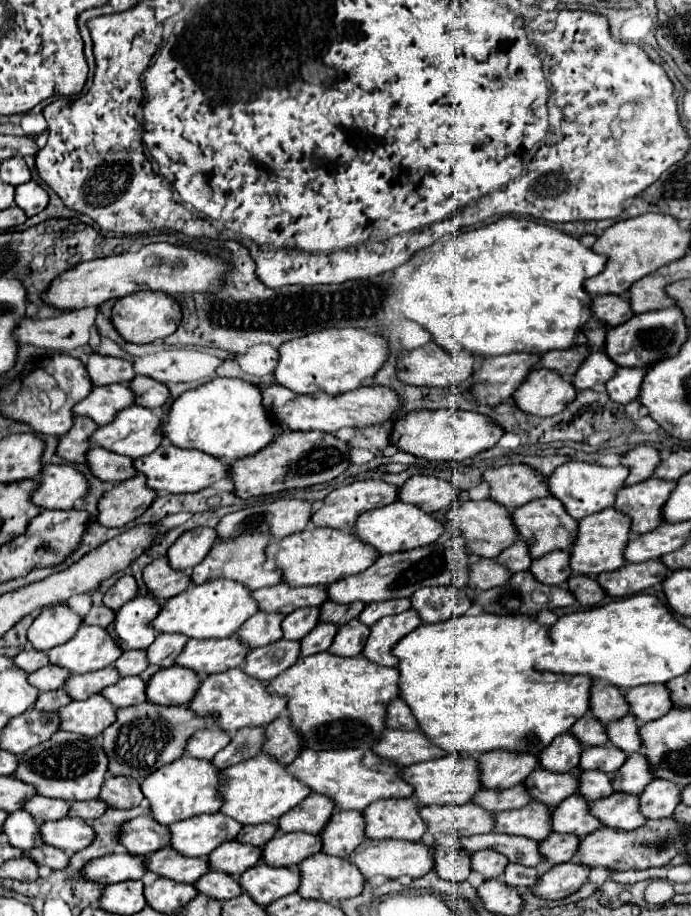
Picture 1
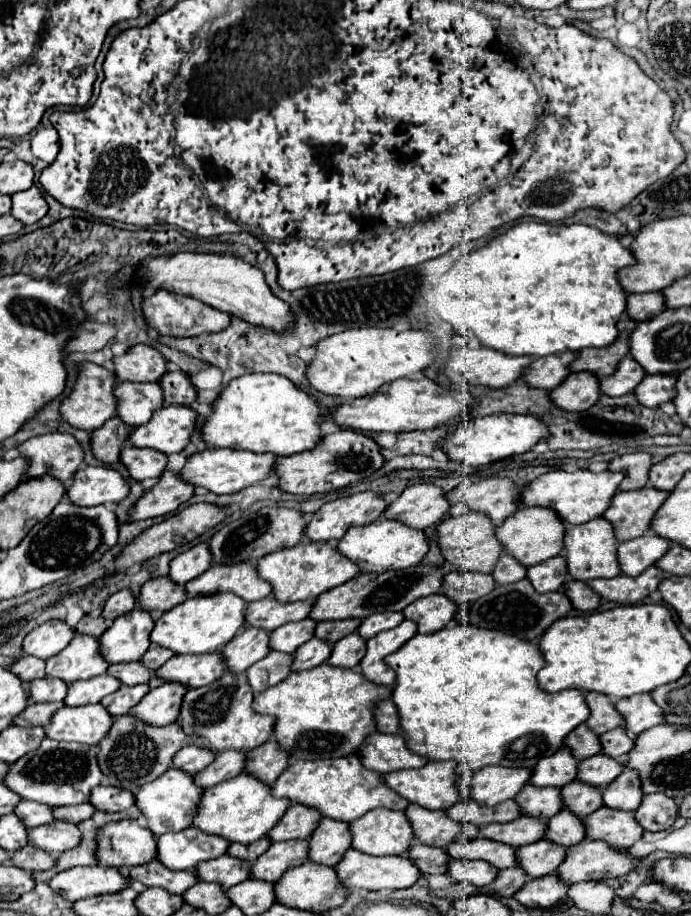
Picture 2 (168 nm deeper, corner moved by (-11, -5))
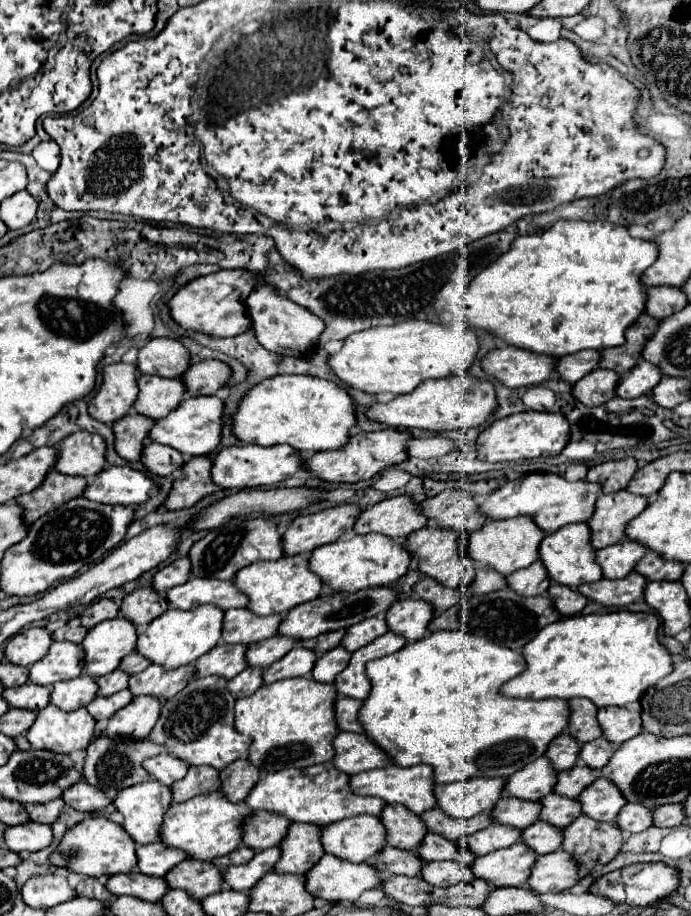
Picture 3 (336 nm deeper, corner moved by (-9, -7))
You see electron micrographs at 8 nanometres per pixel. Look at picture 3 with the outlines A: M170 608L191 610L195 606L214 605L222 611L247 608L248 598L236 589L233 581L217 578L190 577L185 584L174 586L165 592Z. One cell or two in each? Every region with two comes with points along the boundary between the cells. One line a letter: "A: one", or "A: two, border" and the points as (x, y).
A: one

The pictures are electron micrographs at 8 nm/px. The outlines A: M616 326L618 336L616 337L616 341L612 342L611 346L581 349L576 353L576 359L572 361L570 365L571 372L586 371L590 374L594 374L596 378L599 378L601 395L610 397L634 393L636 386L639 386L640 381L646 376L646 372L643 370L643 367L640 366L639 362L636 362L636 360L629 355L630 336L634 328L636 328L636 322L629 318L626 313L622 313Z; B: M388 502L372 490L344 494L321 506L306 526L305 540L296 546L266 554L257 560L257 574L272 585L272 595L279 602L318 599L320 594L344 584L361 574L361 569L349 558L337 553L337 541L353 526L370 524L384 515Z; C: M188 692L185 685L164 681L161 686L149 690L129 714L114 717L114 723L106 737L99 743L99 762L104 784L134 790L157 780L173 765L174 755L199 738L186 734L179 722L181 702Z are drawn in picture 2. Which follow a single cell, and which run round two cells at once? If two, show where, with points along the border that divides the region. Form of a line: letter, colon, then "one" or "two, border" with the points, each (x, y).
A: two, border (628, 355), (625, 355), (617, 363), (611, 373), (599, 379)
B: two, border (306, 539), (332, 541), (334, 543)
C: two, border (129, 713), (154, 725), (165, 725), (178, 719)

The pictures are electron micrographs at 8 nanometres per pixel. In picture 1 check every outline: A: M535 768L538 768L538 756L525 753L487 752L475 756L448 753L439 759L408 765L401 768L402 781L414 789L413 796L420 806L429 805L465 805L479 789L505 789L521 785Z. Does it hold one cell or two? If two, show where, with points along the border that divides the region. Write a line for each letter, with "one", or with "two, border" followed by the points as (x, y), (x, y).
A: two, border (476, 757), (477, 781), (481, 788)

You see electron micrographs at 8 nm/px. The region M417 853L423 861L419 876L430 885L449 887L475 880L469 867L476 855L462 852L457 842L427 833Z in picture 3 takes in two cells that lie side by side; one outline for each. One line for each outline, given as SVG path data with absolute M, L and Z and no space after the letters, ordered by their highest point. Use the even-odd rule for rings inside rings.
M427 833L418 848L418 857L423 863L431 861L454 860L460 862L464 868L473 864L476 855L464 853L457 842L452 842L443 836Z
M454 860L423 863L419 876L435 887L449 887L475 880L469 867L464 868L460 862Z

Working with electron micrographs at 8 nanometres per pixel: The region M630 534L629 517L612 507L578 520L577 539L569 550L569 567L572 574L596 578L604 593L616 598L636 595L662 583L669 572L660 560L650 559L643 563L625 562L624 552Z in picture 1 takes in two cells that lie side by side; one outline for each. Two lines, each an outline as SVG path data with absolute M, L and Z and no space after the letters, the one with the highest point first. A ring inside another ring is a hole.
M612 507L578 520L577 539L569 550L569 567L572 574L597 578L600 573L615 571L622 567L626 564L624 552L630 534L629 517Z
M650 559L643 563L626 563L615 571L600 573L596 581L607 596L625 598L662 583L668 574L663 562Z

